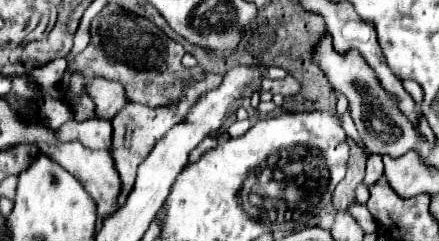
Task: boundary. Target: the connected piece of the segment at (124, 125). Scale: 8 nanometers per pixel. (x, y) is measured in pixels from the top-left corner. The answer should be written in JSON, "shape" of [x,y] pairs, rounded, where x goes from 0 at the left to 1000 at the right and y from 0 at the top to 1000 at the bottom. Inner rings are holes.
{"shape":[[[469,303],[469,328],[456,344],[437,344],[424,378],[424,402],[410,419],[410,436],[396,444],[328,444],[319,427],[296,427],[287,452],[278,452],[260,494],[255,494],[255,527],[260,527],[260,585],[251,610],[251,643],[260,660],[264,710],[273,726],[273,809],[269,809],[269,846],[282,855],[287,846],[292,801],[298,797],[312,730],[314,685],[333,660],[346,610],[355,602],[355,585],[376,560],[383,535],[392,535],[401,510],[415,510],[415,452],[433,444],[433,427],[442,427],[442,411],[456,394],[456,353],[501,353],[506,320],[487,311],[487,303]]]}

